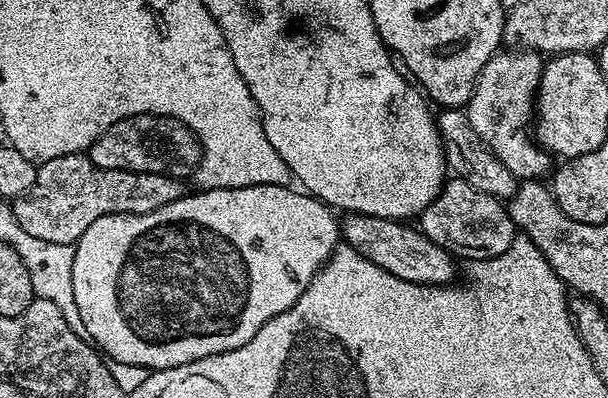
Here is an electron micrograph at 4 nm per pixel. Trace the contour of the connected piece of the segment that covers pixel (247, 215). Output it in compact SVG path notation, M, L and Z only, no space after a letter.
M247 185L210 191L197 189L194 190L194 195L193 192L187 193L179 201L171 201L171 205L163 205L163 209L155 209L151 213L108 215L99 217L93 224L87 225L87 233L81 235L73 248L74 268L71 272L75 306L78 309L79 323L84 334L114 364L126 363L129 367L149 367L145 369L153 371L162 371L168 367L178 367L203 357L227 353L251 341L251 337L255 337L255 333L259 333L259 329L263 329L267 321L291 309L291 305L299 301L303 289L307 289L307 285L313 280L317 270L328 261L329 254L339 245L338 216L320 199L313 198L304 190L293 190L292 186L280 187L279 185Z

